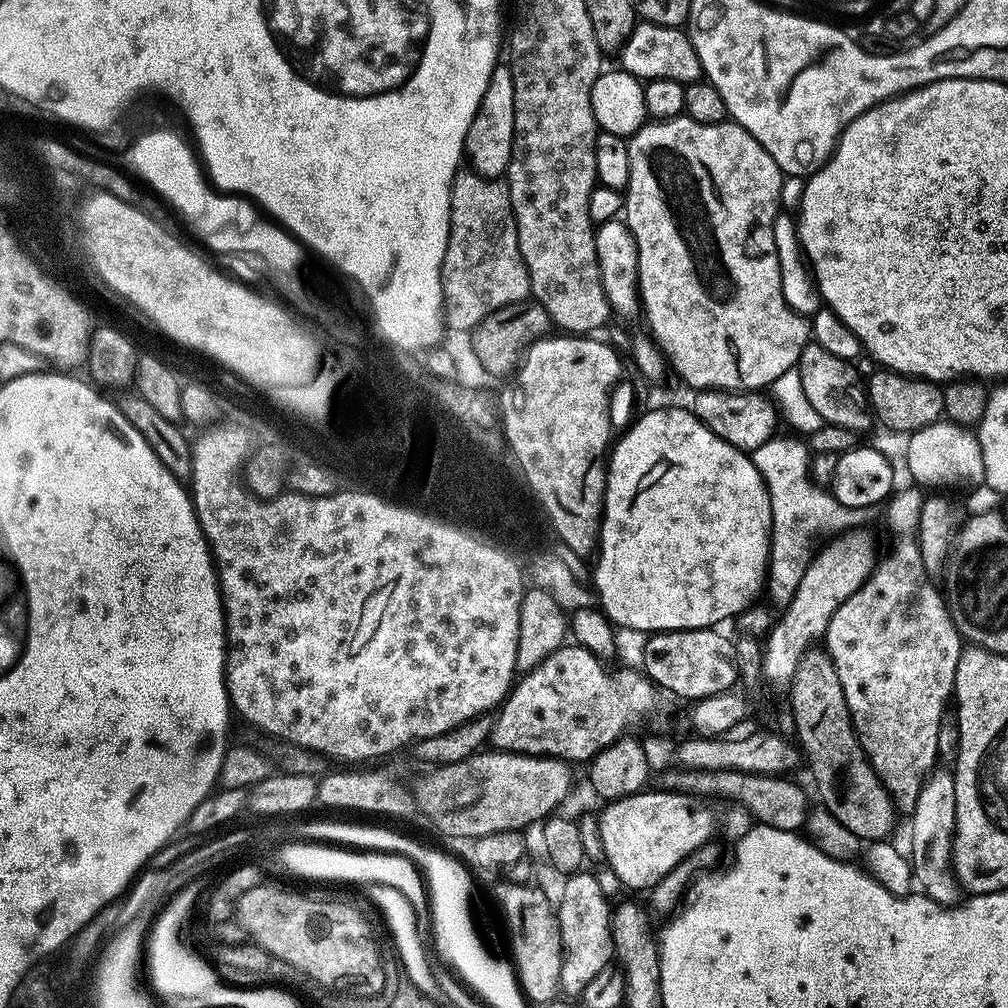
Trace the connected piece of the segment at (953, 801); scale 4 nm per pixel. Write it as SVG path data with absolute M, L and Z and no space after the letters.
M935 769L925 777L923 788L919 791L918 800L915 802L915 808L910 813L910 848L912 850L910 861L915 883L921 886L919 889L932 900L951 906L957 903L960 898L959 883L955 875L949 870L951 867L952 841L955 840L957 798L955 797L954 774L949 769L948 771L940 769Z

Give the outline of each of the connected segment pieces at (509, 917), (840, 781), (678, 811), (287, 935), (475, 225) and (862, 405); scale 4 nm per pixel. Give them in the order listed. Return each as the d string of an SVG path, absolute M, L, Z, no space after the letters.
M500 882L495 888L496 896L500 899L500 908L504 911L504 920L508 923L508 932L512 935L510 960L518 977L520 991L533 1005L547 1006L561 995L560 971L564 957L560 923L554 904L546 898L540 887L532 884L530 886L528 882Z
M813 646L805 652L794 670L788 690L786 700L793 708L795 739L800 740L798 748L803 759L804 756L808 759L812 780L820 795L819 803L860 842L883 841L892 823L898 819L898 813L880 775L872 769L862 750L846 706L842 682L838 682L838 670L834 670L834 662L823 647Z
M655 791L635 792L633 796L605 803L604 813L599 813L598 816L607 867L618 876L623 887L628 890L629 888L645 888L645 890L655 888L662 877L670 874L670 870L674 870L681 862L687 860L692 853L705 847L712 836L714 816L700 805L703 803L697 797L684 796L680 792Z
M263 882L242 894L234 916L247 932L253 945L270 953L274 958L280 958L291 966L296 966L298 970L310 974L310 977L316 980L344 980L350 974L371 973L372 968L378 967L380 948L372 937L372 928L368 925L367 918L354 905L343 904L340 898L320 901L311 895L308 896Z
M471 170L456 173L450 194L450 238L440 281L444 291L444 322L453 332L471 333L490 313L529 299L532 287L518 250L516 219L510 206L508 186L503 179L480 176Z
M810 342L804 347L798 365L802 390L806 390L810 406L818 410L824 423L842 426L851 432L863 434L871 424L874 424L874 417L868 402L868 389L862 376L860 380L859 374L856 373L856 366L855 363L830 354L830 351L815 342Z

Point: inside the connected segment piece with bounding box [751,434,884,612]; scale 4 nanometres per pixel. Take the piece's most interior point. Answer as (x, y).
(802, 512)

